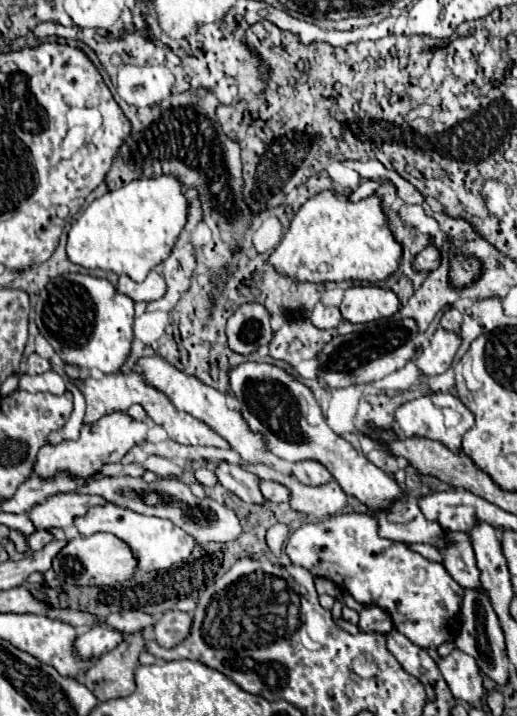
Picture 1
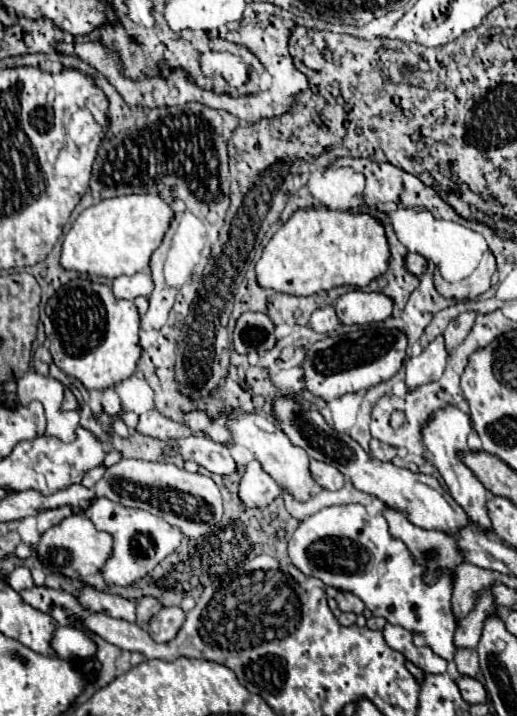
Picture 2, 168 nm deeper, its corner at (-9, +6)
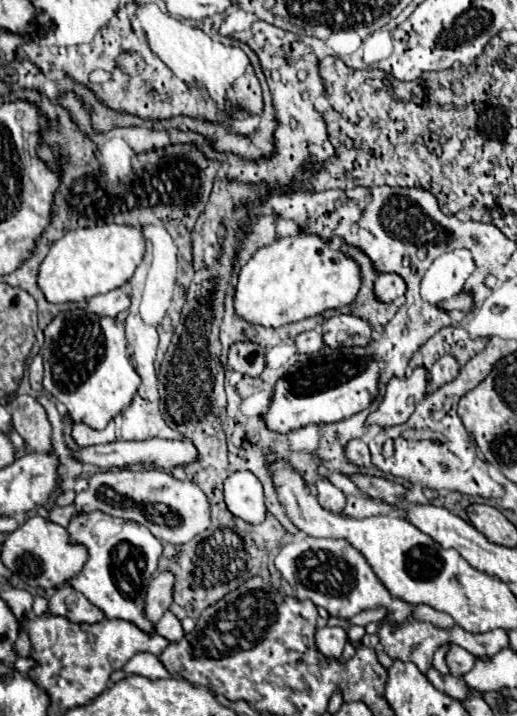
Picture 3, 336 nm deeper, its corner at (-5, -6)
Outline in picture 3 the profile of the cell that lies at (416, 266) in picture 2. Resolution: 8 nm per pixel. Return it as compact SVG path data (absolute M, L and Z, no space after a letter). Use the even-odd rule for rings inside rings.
M397 272L379 274L375 280L375 296L383 302L397 302L405 298L405 292L407 292L407 284Z

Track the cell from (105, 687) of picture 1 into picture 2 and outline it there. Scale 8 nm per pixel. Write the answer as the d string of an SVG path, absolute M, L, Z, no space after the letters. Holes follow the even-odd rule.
M143 596L143 598L137 598L137 624L141 626L147 626L149 618L155 616L159 610L161 610L161 602L153 596Z

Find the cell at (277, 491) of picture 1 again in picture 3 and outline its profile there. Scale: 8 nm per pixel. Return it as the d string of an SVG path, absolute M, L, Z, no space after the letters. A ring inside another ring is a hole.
M233 472L225 480L225 504L233 516L249 524L261 524L267 514L263 486L251 472Z

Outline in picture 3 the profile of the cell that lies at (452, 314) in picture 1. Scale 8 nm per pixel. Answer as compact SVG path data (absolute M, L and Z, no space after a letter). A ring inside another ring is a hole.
M451 354L441 356L441 358L433 364L433 368L431 368L431 372L429 372L429 376L431 376L431 378L429 378L429 390L435 392L441 384L453 380L453 376L457 376L457 368L459 368L459 362L457 362L455 356L451 356Z

